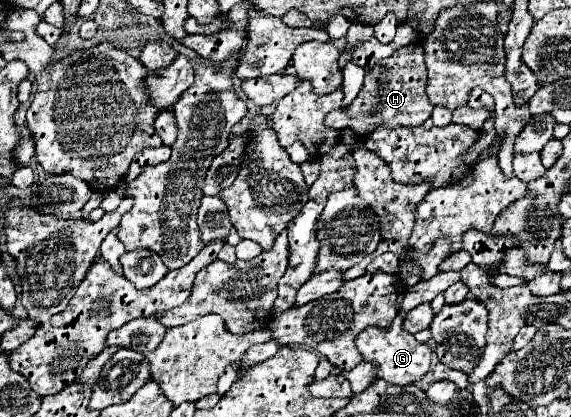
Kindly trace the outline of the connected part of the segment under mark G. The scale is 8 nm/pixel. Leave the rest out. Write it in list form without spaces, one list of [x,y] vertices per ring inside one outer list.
[[[398,311],[396,319],[392,321],[392,325],[388,329],[380,329],[380,327],[366,327],[356,339],[356,349],[360,351],[364,361],[370,361],[378,367],[376,371],[376,379],[384,379],[392,385],[410,385],[420,381],[428,371],[430,371],[430,359],[432,359],[432,349],[424,343],[418,343],[414,339],[414,335],[406,333],[402,329],[402,319],[404,319],[404,311]]]

